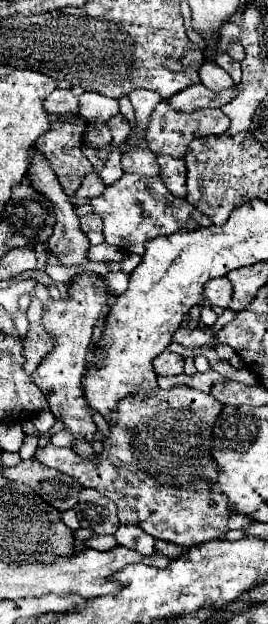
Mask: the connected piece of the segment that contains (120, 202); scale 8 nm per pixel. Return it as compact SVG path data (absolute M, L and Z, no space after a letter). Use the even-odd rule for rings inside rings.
M125 173L119 181L109 185L101 197L91 199L91 205L95 213L103 219L103 231L105 231L105 243L119 247L125 253L145 253L145 241L159 237L159 235L171 235L177 231L193 231L197 227L209 227L211 219L195 205L181 197L171 197L167 193L167 187L159 177L139 177Z

